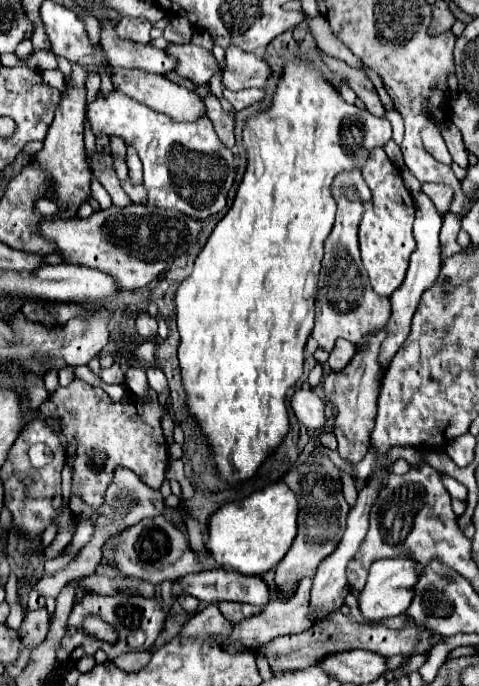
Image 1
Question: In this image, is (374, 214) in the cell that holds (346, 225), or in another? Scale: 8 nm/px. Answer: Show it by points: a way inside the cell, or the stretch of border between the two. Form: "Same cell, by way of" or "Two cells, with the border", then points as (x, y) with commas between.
Two cells, with the border (362, 169), (363, 178), (371, 191), (371, 199), (364, 203), (364, 212), (358, 229), (358, 243), (362, 267), (366, 270), (368, 276)

